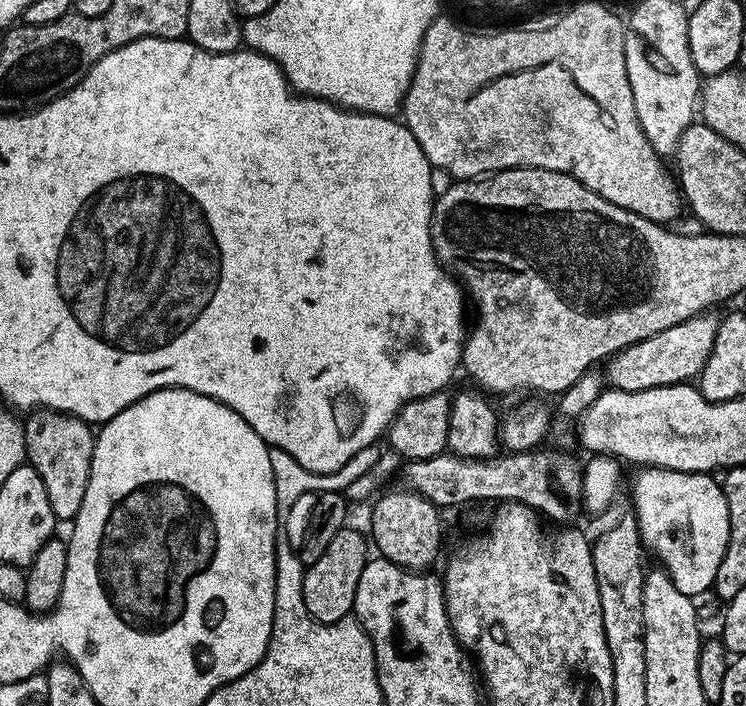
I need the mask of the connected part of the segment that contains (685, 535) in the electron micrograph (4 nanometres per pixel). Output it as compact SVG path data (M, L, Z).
M641 467L632 484L632 504L636 524L640 528L642 543L649 553L652 552L661 560L663 571L682 590L682 594L699 598L704 591L716 583L718 566L726 554L730 538L730 510L724 497L723 487L712 481L713 477L706 472L679 472L665 468Z

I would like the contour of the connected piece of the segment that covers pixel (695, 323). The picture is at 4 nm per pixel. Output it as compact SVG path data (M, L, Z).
M712 310L702 312L686 322L678 322L678 326L670 326L670 330L662 330L662 334L623 348L607 361L607 383L618 390L637 392L695 381L714 350L714 338L718 338L721 317L716 314Z

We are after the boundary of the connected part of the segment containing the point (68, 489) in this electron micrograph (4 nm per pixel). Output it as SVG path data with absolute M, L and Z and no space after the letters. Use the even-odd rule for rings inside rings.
M51 410L33 411L23 425L24 455L27 463L38 470L42 486L46 486L50 510L54 510L57 521L75 521L78 510L82 510L82 498L86 498L86 486L90 482L90 466L96 445L93 429L77 416Z

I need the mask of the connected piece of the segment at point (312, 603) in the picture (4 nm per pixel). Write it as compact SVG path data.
M345 526L342 530L338 530L338 534L334 534L334 538L330 538L330 542L319 553L320 556L311 565L307 565L304 574L304 601L306 602L306 610L323 624L333 624L342 619L343 616L349 615L356 607L356 591L358 590L358 578L362 578L362 570L367 566L370 559L370 544L360 532L355 532L352 526Z

